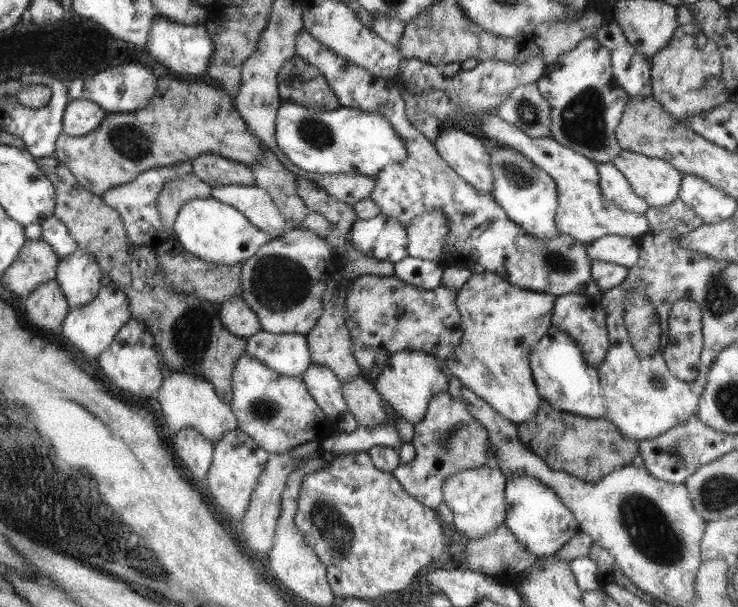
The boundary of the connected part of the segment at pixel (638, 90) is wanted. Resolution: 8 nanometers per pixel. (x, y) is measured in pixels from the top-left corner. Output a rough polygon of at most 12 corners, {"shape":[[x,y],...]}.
{"shape":[[616,22],[595,39],[610,53],[615,81],[630,97],[652,94],[651,61]]}

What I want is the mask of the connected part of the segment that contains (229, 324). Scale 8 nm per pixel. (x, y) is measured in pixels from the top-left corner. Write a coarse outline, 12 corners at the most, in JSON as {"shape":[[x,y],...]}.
{"shape":[[242,296],[219,307],[222,324],[248,338],[261,330]]}

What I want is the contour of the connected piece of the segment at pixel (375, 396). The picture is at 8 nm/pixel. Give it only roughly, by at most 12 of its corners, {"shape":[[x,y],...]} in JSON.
{"shape":[[359,376],[343,397],[359,426],[387,424],[385,400]]}

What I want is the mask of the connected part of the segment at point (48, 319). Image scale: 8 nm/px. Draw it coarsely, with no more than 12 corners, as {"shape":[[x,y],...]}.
{"shape":[[56,279],[26,300],[28,320],[44,330],[70,311]]}

